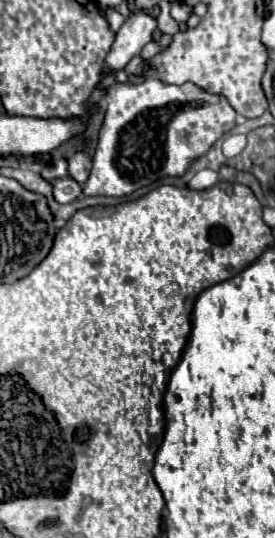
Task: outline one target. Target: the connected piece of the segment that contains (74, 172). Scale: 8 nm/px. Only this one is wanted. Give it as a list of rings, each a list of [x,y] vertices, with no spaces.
[[[78,151],[78,153],[74,153],[68,159],[68,175],[76,183],[86,183],[86,177],[88,177],[90,167],[92,167],[92,161],[90,161],[90,157],[84,151]]]

